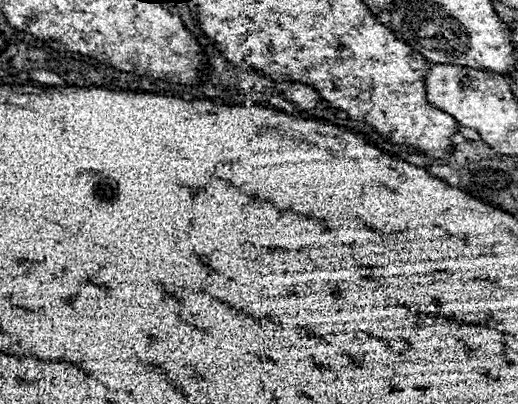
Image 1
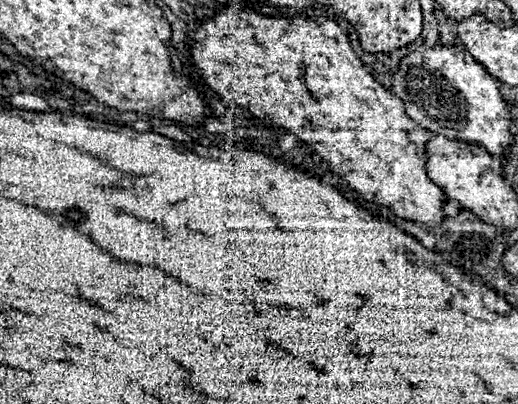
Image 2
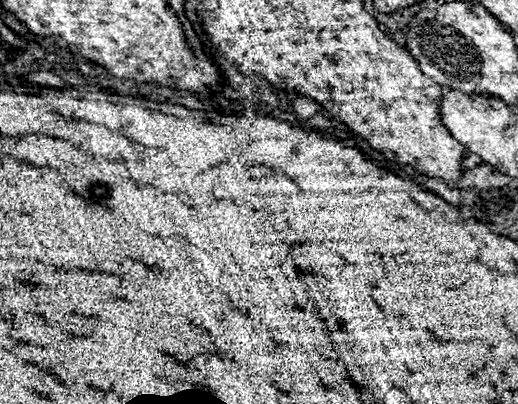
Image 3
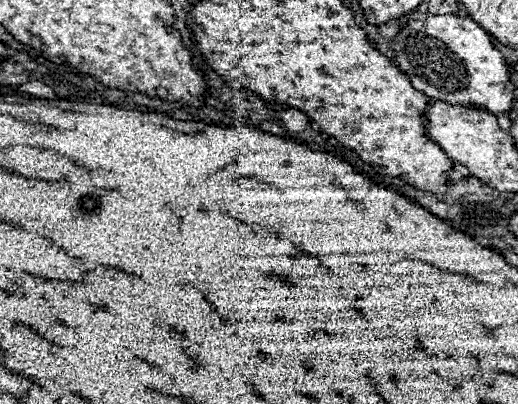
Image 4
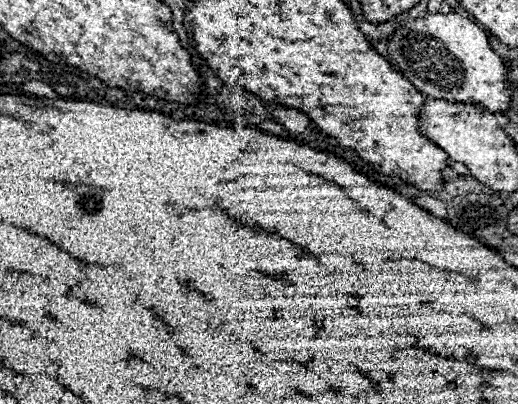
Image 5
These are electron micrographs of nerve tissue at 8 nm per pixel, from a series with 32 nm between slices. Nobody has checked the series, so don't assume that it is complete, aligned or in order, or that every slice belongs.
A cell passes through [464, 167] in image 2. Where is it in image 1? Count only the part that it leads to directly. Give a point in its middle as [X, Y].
[481, 100]

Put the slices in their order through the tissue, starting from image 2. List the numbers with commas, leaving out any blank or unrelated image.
2, 3, 4, 5, 1

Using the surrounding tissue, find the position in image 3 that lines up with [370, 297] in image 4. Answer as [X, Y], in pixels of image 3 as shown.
[381, 284]

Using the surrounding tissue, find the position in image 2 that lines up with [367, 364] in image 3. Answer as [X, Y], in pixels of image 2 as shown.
[334, 402]

